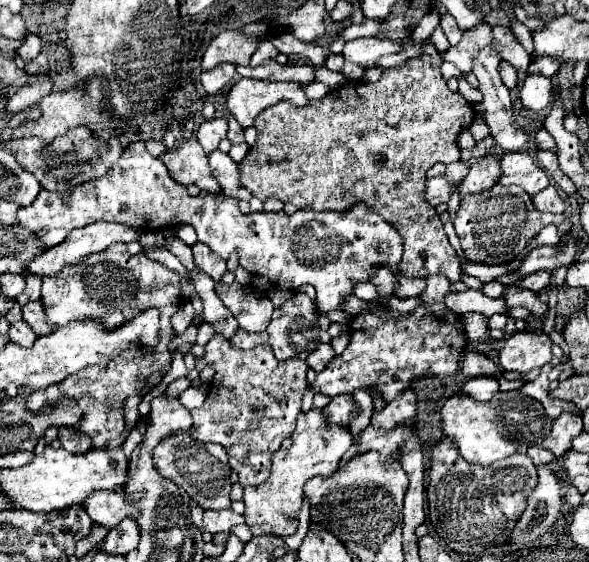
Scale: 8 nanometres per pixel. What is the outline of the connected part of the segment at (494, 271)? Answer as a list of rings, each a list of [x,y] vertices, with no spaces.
[[[521,254],[521,256],[519,256],[515,262],[511,262],[509,266],[487,266],[487,264],[473,264],[473,262],[469,262],[469,259],[463,260],[463,262],[461,262],[461,266],[463,266],[463,272],[465,272],[465,274],[475,276],[475,278],[479,278],[481,282],[491,282],[491,280],[495,280],[497,276],[507,274],[511,268],[519,266],[519,260],[521,260],[523,256],[525,256],[525,254]]]

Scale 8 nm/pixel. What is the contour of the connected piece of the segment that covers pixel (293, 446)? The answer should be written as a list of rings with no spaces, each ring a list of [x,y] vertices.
[[[311,408],[307,414],[299,414],[297,428],[281,444],[281,450],[273,456],[273,468],[267,482],[261,486],[245,488],[245,522],[253,536],[259,534],[275,534],[275,536],[291,536],[297,532],[297,516],[301,510],[301,490],[303,484],[313,476],[329,478],[339,468],[341,456],[351,448],[351,434],[335,424],[325,424],[319,408]]]

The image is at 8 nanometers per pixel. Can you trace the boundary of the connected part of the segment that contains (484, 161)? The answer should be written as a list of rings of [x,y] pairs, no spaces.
[[[485,156],[481,160],[477,160],[471,168],[469,168],[469,174],[465,176],[463,184],[461,184],[461,190],[459,190],[459,200],[467,194],[483,194],[483,192],[489,192],[491,186],[497,182],[501,174],[501,168],[499,168],[499,160],[493,158],[493,156]]]

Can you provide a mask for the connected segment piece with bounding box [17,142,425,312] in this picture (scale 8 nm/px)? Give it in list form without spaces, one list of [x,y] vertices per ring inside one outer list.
[[[145,142],[129,144],[105,176],[67,192],[41,190],[35,202],[19,208],[17,214],[17,226],[29,228],[45,248],[61,244],[71,230],[99,220],[143,230],[165,230],[189,224],[195,228],[199,242],[209,244],[223,260],[237,254],[239,266],[255,276],[265,276],[277,288],[295,290],[311,284],[317,290],[317,310],[321,312],[337,310],[341,296],[351,294],[355,282],[369,280],[369,272],[377,264],[395,272],[399,280],[395,296],[419,296],[425,288],[423,278],[403,278],[397,274],[403,242],[397,230],[379,214],[367,210],[365,204],[353,206],[347,212],[297,210],[291,216],[283,212],[241,214],[235,198],[211,192],[189,196],[187,188],[167,174],[165,164],[147,152]]]

